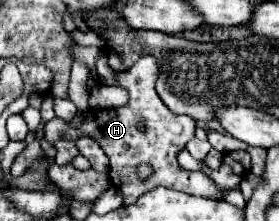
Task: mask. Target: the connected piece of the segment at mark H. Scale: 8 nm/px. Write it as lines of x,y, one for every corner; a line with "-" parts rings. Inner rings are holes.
143,55
130,69
117,73
117,81
121,87
125,87
131,95
129,103
119,109
105,109
105,111
89,111
85,117
85,125
79,129
71,129
69,123
61,121
59,117
51,119
45,125
45,137
49,143
55,143
59,139
69,139
77,141
77,137
87,135
93,137
103,151
107,153
111,167
109,167
109,177
113,185
121,191
123,203
133,205
141,195
157,189
157,187
169,187
175,191
183,191
189,195
197,197
207,197
207,199
223,199
223,191
217,187
217,183
203,175
203,173
193,173
185,171
177,163
177,153
187,145
189,139
195,137
195,121
187,115
175,115
171,113
165,103
159,99
155,90
155,81
157,81
159,68
157,59
152,55
-
145,89
145,91
143,91
-
155,105
155,107
153,107
-
143,121
147,125
145,131
137,129
137,123
-
139,163
153,163
155,165
155,175
147,181
139,181
135,167

